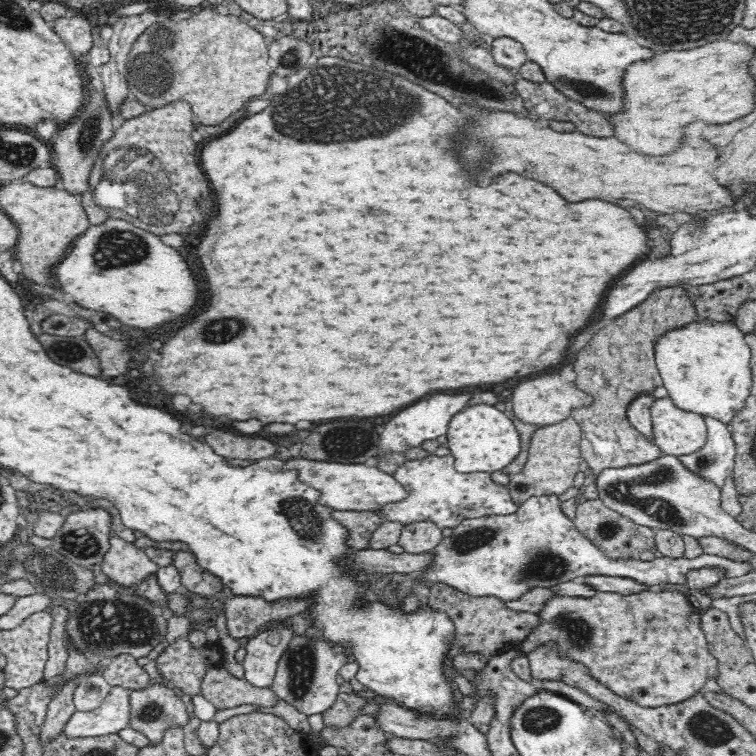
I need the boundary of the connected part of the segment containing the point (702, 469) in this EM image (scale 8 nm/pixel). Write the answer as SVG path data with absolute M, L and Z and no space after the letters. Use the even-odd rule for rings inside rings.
M705 418L707 441L700 452L679 456L681 463L688 469L707 478L722 488L724 480L733 476L735 444L730 427L720 421Z

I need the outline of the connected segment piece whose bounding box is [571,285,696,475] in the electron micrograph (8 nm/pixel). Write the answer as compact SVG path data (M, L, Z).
M678 285L658 290L658 294L652 294L642 306L636 306L598 330L582 352L576 354L576 386L594 400L589 407L572 412L571 417L582 429L581 455L595 475L610 468L650 462L662 455L653 442L648 442L631 425L627 410L638 397L651 395L655 388L663 386L655 361L657 342L666 333L694 322L695 318L696 311L686 295L686 287Z

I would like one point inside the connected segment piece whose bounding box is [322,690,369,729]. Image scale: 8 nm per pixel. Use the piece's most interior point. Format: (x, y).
(346, 708)

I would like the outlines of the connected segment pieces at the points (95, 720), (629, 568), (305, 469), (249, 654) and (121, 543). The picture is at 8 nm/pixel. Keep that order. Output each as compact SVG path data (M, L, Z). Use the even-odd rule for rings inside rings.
M112 687L104 702L90 712L76 711L63 729L70 738L118 734L130 728L130 691Z
M530 497L525 500L514 514L509 515L482 515L478 518L466 518L453 528L452 534L442 539L442 542L433 550L435 554L431 567L425 574L425 580L421 576L414 575L422 580L422 584L428 582L443 582L453 586L462 592L472 596L496 596L504 603L510 604L520 599L524 594L530 594L534 586L550 588L560 582L568 582L580 576L617 576L633 578L640 584L648 587L660 585L685 585L686 574L700 569L718 569L722 573L721 579L744 576L752 572L752 566L748 563L736 562L721 556L702 553L688 559L680 557L660 557L650 561L640 559L614 559L604 554L594 543L587 539L577 528L573 521L567 517L560 508L562 499L559 497Z
M297 449L296 453L296 457L286 460L285 466L300 470L300 479L321 491L321 497L317 501L323 508L330 507L336 511L380 512L386 505L403 501L409 495L393 475L380 470L372 463L318 462L302 459Z
M275 624L252 637L245 646L245 679L258 688L270 687L283 652L294 638L291 624Z
M115 534L109 541L109 551L101 562L104 579L132 590L156 574L160 566L150 560L144 549L134 547Z

